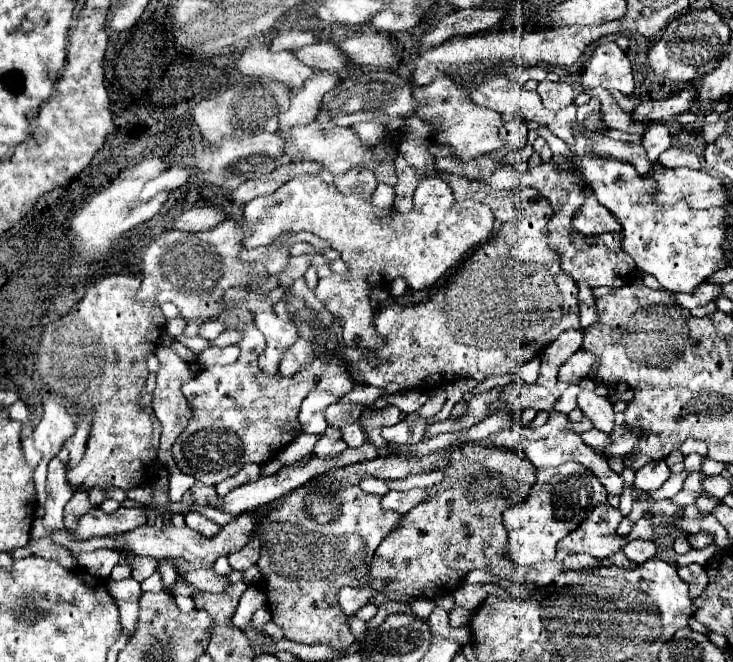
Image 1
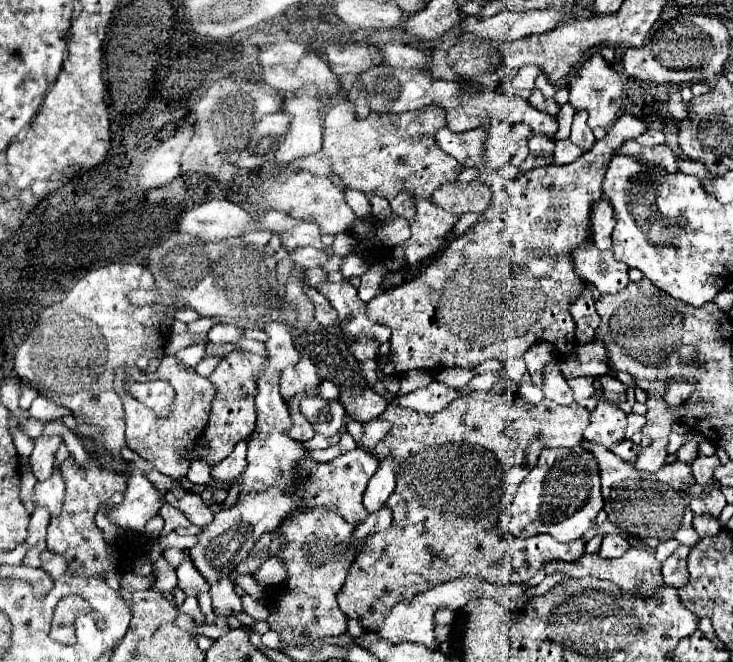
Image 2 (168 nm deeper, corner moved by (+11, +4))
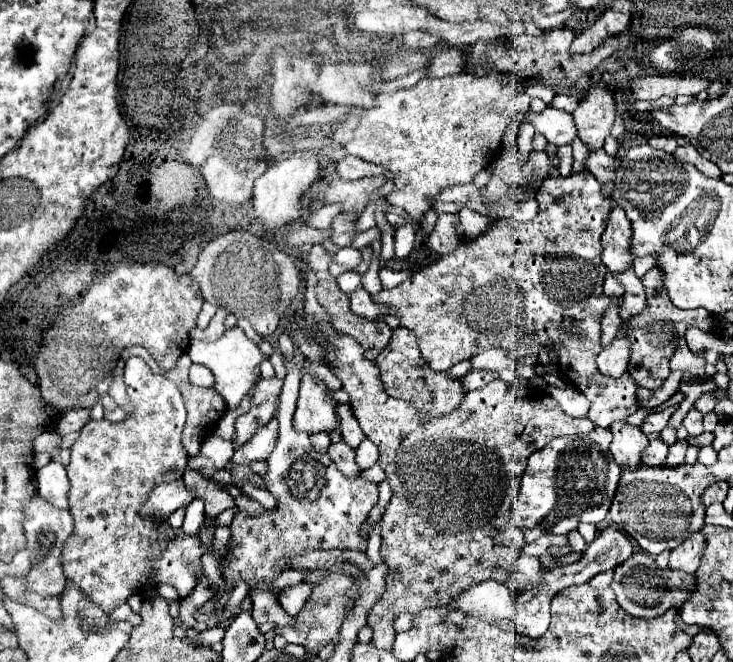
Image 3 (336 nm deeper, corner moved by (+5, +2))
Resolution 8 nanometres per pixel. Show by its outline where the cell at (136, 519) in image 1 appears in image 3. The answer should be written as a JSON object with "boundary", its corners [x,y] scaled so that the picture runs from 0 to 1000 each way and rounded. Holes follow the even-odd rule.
{"boundary":[[[239,725],[231,731],[220,731],[209,737],[201,764],[192,770],[192,776],[209,779],[209,782],[228,782],[233,773],[239,773],[247,764],[261,761],[266,752],[266,743],[258,740],[250,725]]]}

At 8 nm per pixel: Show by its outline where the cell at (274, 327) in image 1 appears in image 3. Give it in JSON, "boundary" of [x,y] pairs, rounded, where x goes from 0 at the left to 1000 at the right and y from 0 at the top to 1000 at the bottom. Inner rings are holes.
{"boundary":[[[405,544],[392,556],[381,616],[375,622],[375,631],[381,634],[381,662],[375,680],[364,692],[367,713],[359,719],[367,743],[381,755],[381,764],[375,770],[364,770],[362,779],[348,785],[340,782],[337,773],[326,773],[312,798],[312,843],[304,870],[315,879],[310,882],[315,891],[326,879],[337,882],[340,897],[345,891],[367,888],[367,882],[351,879],[370,879],[394,858],[400,843],[424,831],[501,831],[501,816],[490,810],[490,801],[503,770],[512,764],[517,740],[495,719],[468,719],[449,689],[430,683],[419,656],[402,653],[397,631],[408,595],[411,562],[413,556],[408,556]]]}

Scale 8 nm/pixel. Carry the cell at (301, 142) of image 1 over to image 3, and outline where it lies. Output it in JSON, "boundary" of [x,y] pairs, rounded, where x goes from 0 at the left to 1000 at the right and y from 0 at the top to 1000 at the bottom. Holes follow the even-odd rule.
{"boundary":[[[632,109],[613,118],[577,118],[563,133],[517,142],[514,160],[498,166],[482,211],[471,218],[473,233],[512,245],[517,251],[528,251],[539,272],[539,284],[528,296],[531,308],[553,314],[561,332],[572,332],[591,311],[602,287],[640,278],[648,263],[667,248],[667,239],[673,242],[678,236],[683,208],[689,202],[689,160],[700,145],[714,142],[724,124],[727,121],[714,112],[667,109],[662,115],[645,115]]]}

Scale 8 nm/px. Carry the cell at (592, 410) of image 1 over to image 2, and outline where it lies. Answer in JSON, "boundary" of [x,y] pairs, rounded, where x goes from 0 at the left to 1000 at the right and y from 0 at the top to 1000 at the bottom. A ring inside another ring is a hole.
{"boundary":[[[817,604],[814,616],[806,622],[804,647],[798,647],[798,665],[834,677],[836,671],[853,665],[853,644],[855,625],[828,604]]]}

